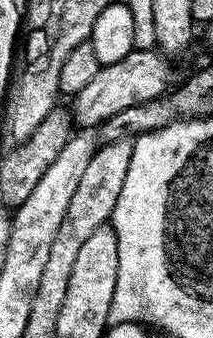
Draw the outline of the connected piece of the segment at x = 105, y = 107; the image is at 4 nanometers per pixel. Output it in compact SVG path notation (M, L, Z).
M132 49L124 60L102 66L94 79L85 88L80 88L78 94L73 95L73 121L82 128L96 128L116 116L116 112L124 112L124 108L163 97L167 93L166 85L170 82L170 66L165 61L169 62L157 49Z

